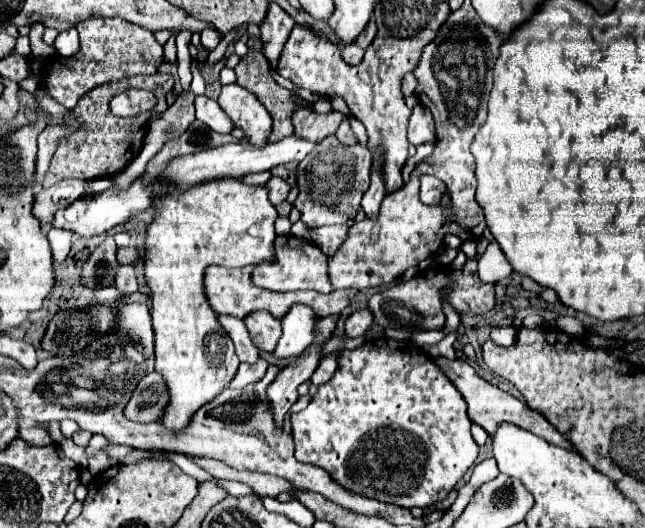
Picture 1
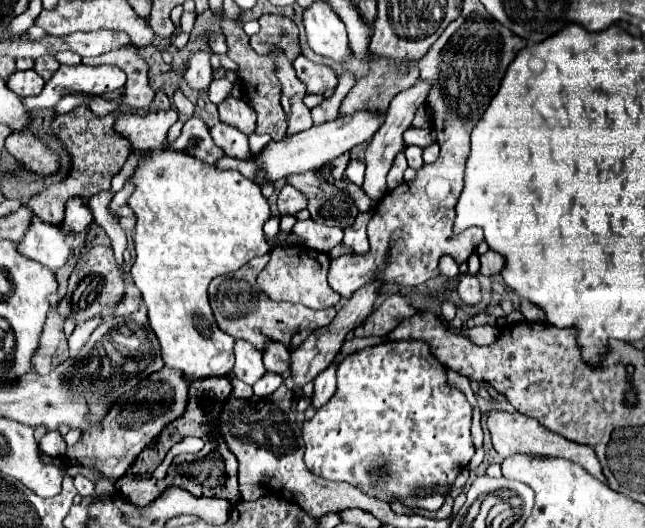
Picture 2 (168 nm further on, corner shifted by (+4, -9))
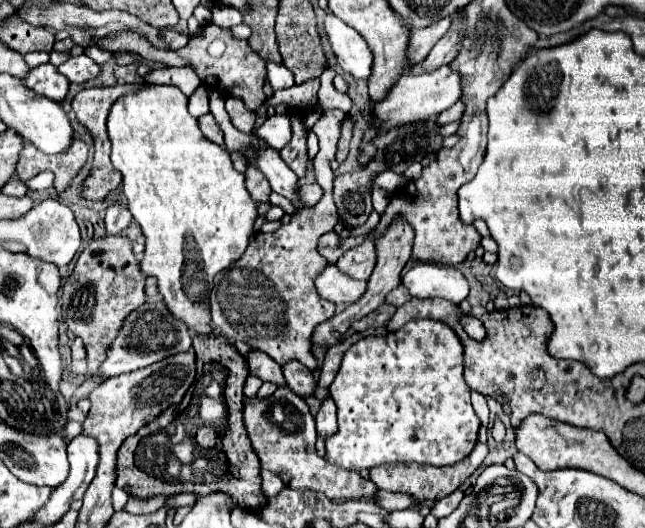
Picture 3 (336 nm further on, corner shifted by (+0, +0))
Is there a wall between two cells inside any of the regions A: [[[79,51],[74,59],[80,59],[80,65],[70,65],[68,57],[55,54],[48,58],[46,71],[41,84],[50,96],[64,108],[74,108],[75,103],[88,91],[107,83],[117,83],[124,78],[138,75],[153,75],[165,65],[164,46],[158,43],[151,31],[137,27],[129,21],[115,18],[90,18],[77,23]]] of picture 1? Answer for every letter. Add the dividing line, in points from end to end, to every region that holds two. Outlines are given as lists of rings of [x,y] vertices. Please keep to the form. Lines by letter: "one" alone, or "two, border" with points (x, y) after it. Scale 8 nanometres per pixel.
A: one

